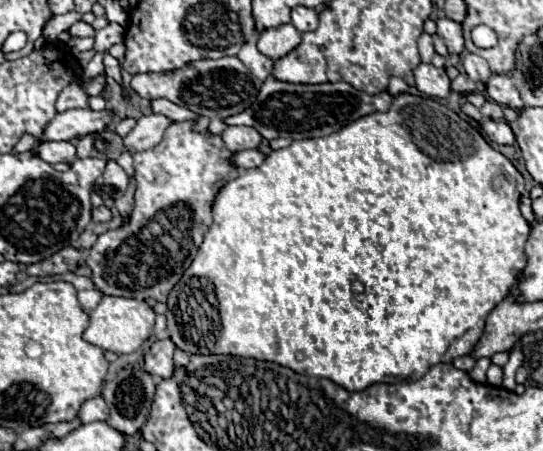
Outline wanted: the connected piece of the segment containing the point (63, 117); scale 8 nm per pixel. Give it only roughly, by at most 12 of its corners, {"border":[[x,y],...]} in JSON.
{"border":[[70,109],[58,113],[44,141],[70,141],[106,129],[114,113]]}

